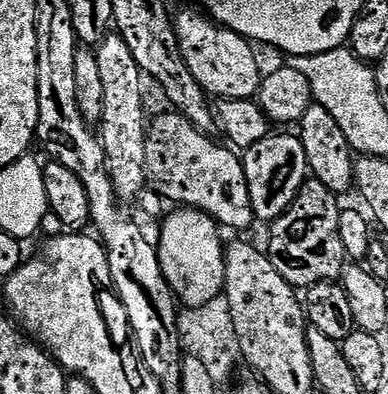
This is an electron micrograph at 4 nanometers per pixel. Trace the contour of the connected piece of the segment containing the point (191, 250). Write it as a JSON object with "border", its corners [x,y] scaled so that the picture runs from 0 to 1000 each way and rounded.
{"border":[[[461,525],[418,553],[420,584],[405,602],[415,688],[454,756],[482,779],[534,779],[544,772],[544,579],[536,541],[513,530]]]}

